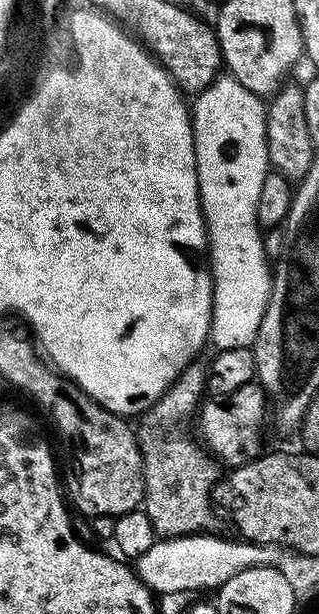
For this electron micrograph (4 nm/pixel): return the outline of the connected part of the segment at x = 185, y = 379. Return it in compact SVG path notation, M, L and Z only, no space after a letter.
M195 360L185 366L179 372L178 379L151 404L145 414L141 415L139 422L142 423L137 423L136 426L138 446L142 450L142 471L146 481L144 509L148 520L152 520L152 528L157 532L159 539L179 538L185 534L200 534L215 529L216 506L212 501L212 495L214 487L220 482L220 463L197 441L194 443L186 431L195 421L206 394L206 366L200 363L201 361Z

